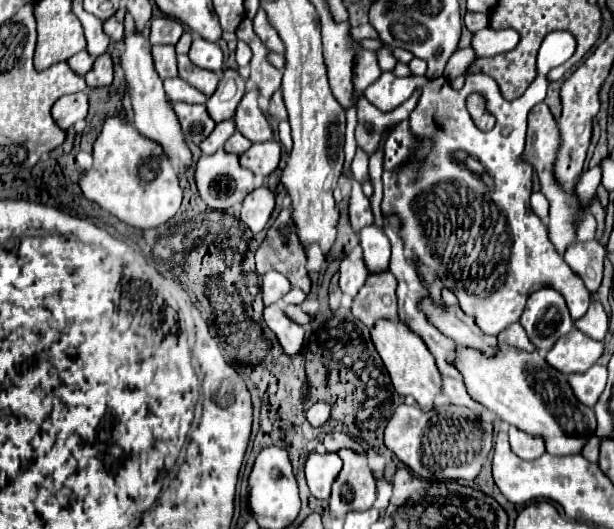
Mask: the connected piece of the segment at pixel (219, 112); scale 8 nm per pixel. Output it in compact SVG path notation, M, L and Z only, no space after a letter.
M226 71L224 81L226 81L228 77L236 79L236 83L238 83L238 91L236 91L236 95L234 95L232 99L226 99L226 101L224 101L224 99L220 99L220 93L222 93L222 83L220 83L218 91L216 91L208 101L206 101L206 109L208 109L210 117L212 117L216 123L220 123L220 121L224 121L224 119L234 117L234 111L236 111L236 107L238 107L240 99L244 97L244 89L246 89L244 79L242 79L236 71Z

